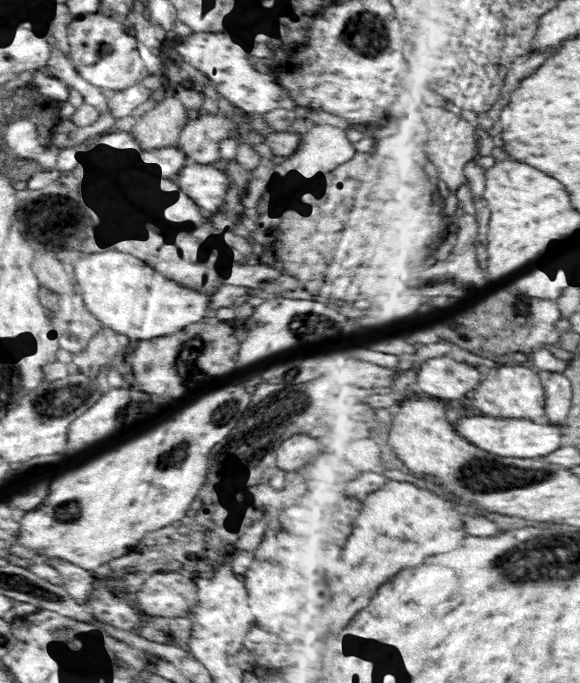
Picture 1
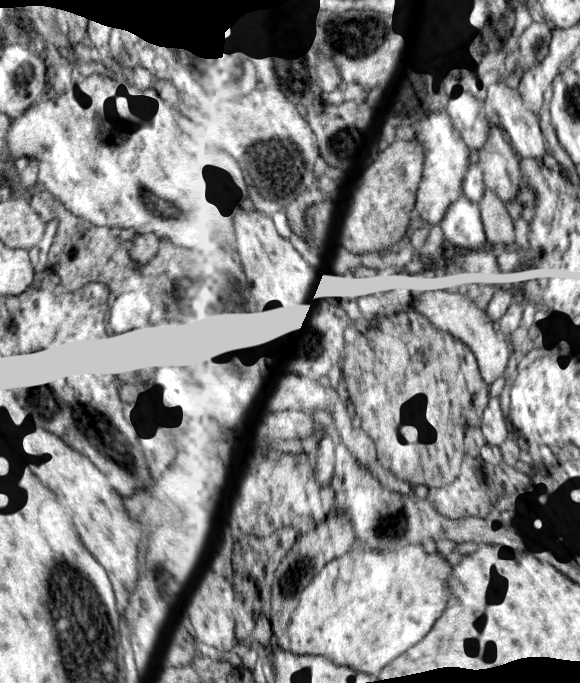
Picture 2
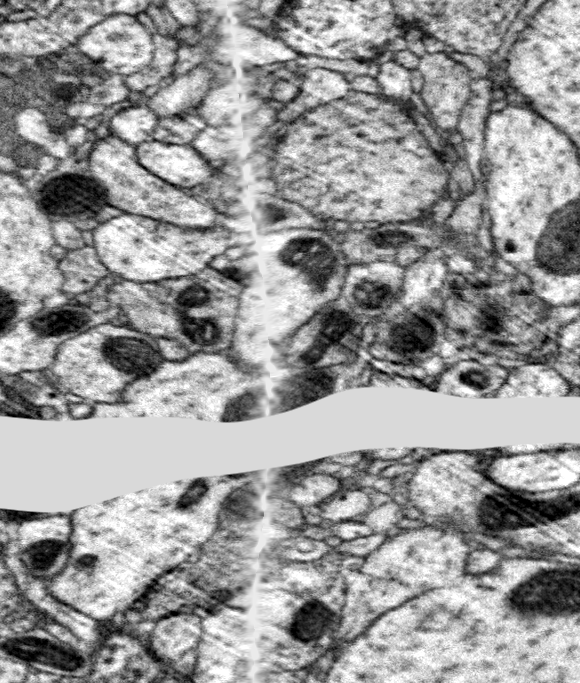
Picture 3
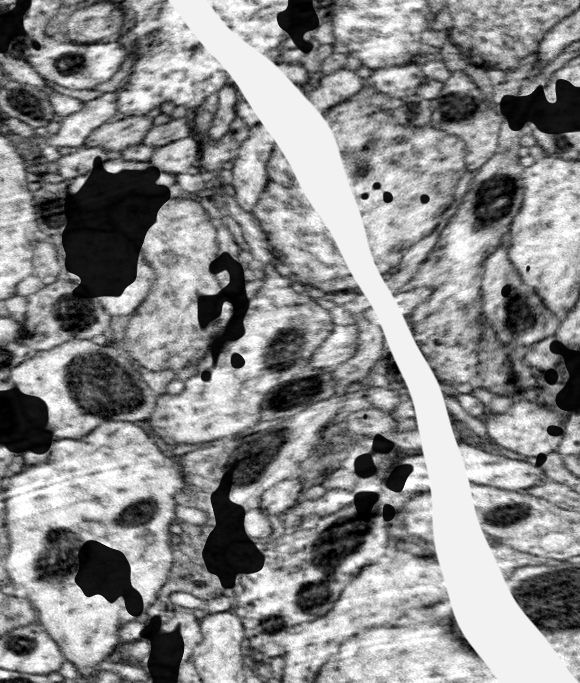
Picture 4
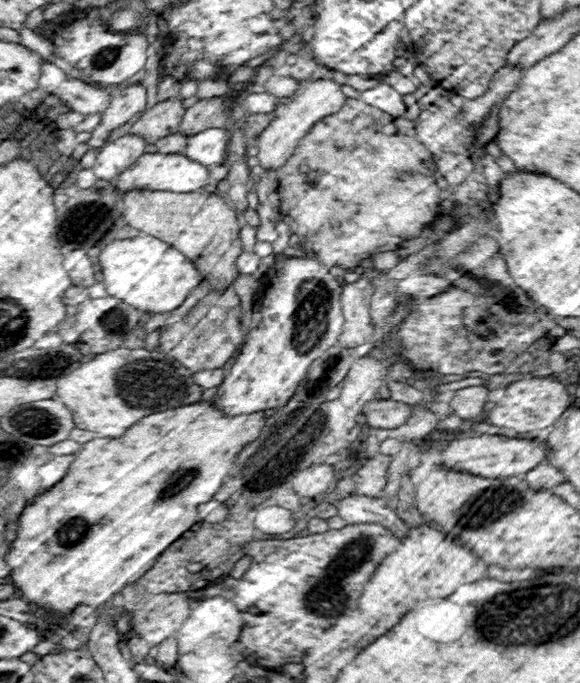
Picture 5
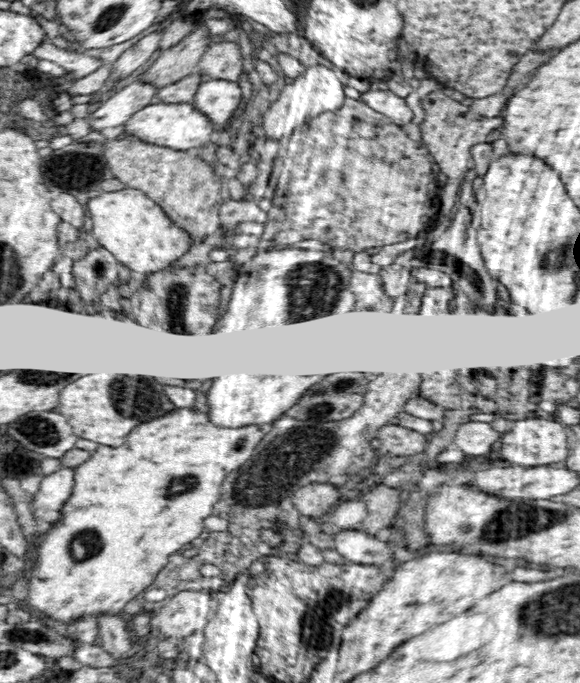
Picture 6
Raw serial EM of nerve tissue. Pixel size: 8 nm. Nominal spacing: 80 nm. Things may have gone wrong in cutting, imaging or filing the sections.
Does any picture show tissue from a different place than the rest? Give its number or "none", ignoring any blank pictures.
none

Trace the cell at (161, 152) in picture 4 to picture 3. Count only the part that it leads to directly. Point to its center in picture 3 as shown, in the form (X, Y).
(219, 144)

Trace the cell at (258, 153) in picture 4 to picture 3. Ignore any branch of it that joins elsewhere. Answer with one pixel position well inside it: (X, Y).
(318, 88)

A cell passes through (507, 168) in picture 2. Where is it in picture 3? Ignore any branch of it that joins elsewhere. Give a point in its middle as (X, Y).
(182, 96)

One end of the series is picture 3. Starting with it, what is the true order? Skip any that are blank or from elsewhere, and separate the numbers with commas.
3, 1, 6, 5, 2, 4

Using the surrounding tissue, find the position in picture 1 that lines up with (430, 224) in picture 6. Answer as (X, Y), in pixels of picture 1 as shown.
(433, 246)

